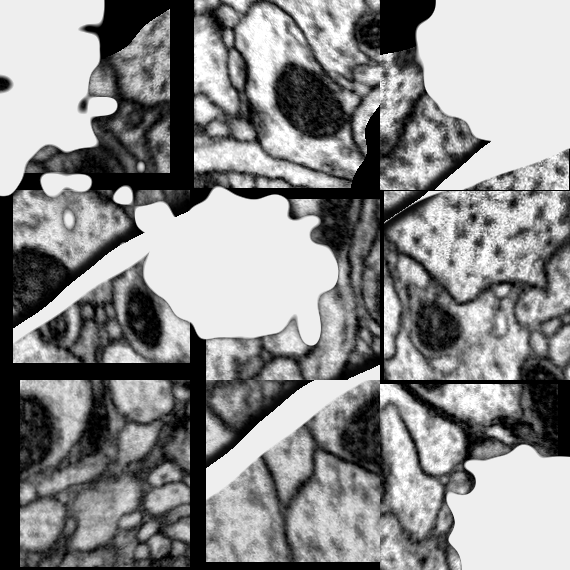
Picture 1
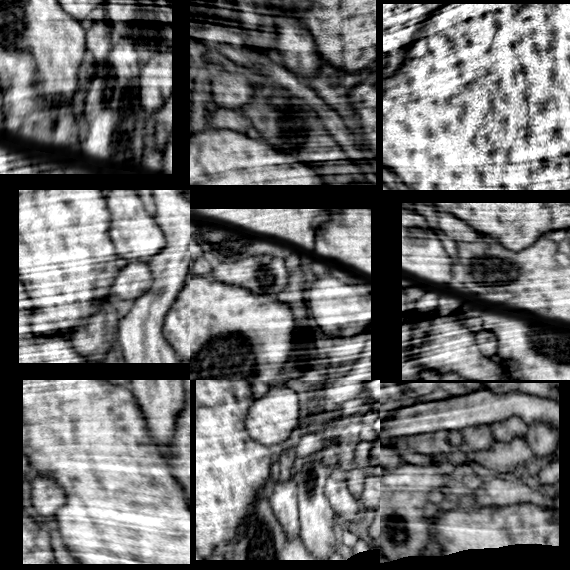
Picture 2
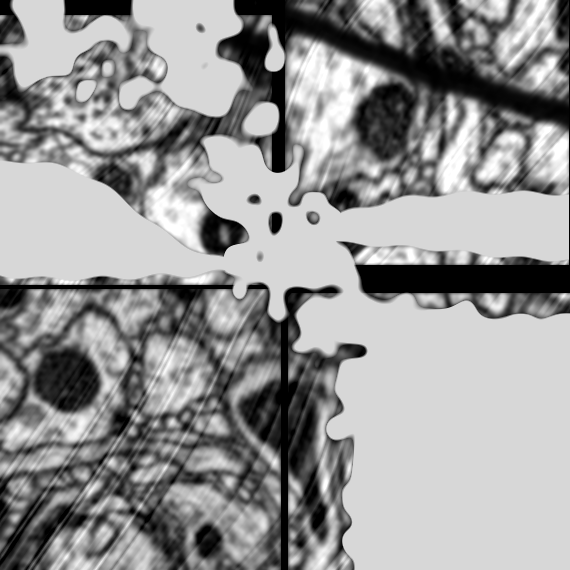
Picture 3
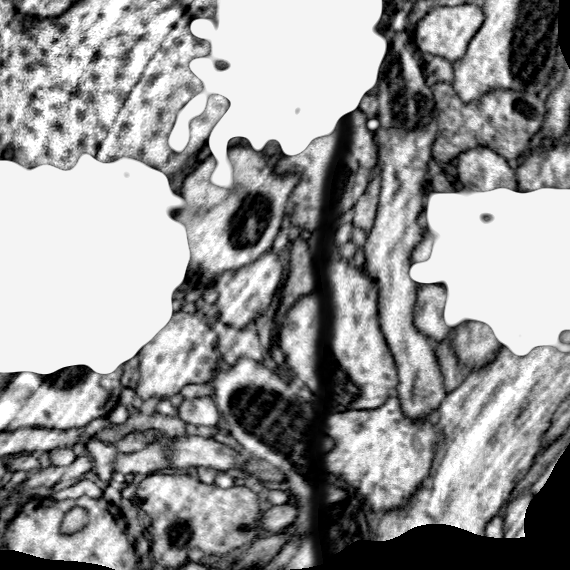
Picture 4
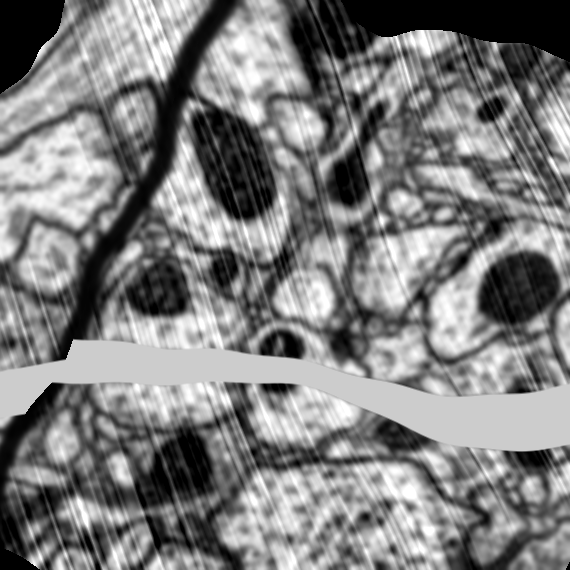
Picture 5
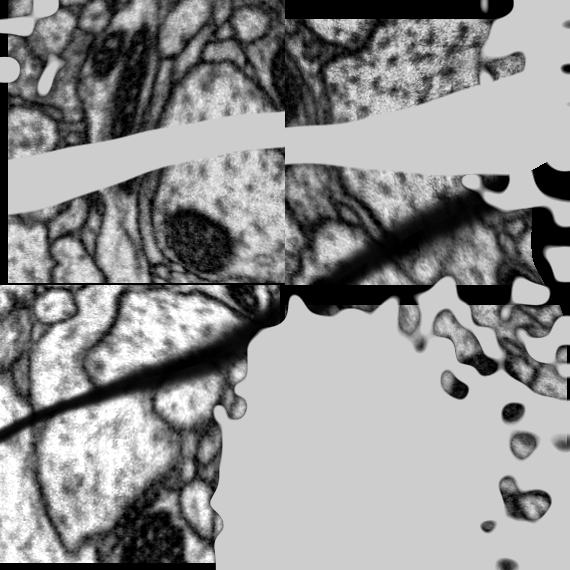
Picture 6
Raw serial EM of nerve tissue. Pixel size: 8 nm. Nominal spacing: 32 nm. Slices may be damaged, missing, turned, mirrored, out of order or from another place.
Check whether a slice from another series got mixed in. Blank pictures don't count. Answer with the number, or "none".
none

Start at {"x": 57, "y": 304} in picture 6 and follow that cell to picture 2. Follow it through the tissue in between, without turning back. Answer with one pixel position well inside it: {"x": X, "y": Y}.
{"x": 133, "y": 281}

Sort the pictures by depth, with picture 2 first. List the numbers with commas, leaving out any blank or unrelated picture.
2, 1, 6, 5, 3, 4

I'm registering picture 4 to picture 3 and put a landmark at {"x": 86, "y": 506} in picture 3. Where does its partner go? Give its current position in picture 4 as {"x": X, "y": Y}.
{"x": 60, "y": 490}

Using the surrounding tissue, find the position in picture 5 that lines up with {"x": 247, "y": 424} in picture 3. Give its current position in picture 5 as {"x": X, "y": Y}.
{"x": 373, "y": 193}

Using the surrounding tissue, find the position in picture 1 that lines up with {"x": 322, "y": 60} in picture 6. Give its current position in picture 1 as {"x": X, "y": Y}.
{"x": 146, "y": 124}

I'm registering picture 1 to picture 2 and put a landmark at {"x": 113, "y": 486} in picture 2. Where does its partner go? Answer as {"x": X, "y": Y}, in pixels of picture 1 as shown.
{"x": 240, "y": 547}

